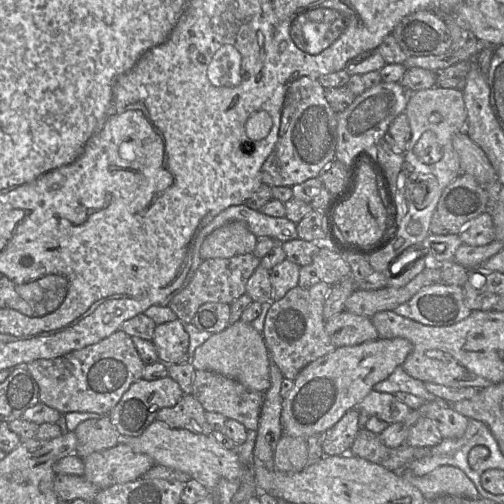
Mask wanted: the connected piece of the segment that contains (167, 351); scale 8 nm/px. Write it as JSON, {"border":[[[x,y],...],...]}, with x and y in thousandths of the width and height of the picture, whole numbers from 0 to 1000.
{"border":[[[357,635],[310,645],[302,679],[315,716],[331,726],[375,718],[375,665]]]}

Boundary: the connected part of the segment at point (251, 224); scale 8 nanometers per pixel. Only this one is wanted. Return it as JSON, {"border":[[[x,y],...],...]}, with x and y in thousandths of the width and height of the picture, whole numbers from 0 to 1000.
{"border":[[[488,405],[456,409],[427,429],[401,454],[389,480],[385,480],[379,528],[363,565],[371,565],[379,558],[385,536],[403,520],[397,508],[397,490],[405,474],[427,454],[462,438],[484,440],[510,470],[532,468],[562,482],[591,472],[589,444],[569,431],[538,431],[498,415]]]}

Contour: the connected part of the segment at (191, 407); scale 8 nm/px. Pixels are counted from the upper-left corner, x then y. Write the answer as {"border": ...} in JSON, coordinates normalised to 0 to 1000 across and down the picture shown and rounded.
{"border":[[[365,782],[347,806],[315,813],[310,835],[343,851],[369,851],[403,863],[423,859],[403,806],[381,782]]]}

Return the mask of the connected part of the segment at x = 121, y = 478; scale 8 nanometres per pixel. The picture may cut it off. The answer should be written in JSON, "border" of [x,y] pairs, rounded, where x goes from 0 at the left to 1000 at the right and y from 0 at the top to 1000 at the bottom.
{"border":[[[246,879],[187,897],[163,911],[165,944],[196,972],[268,954],[308,923],[300,907],[266,897]]]}

